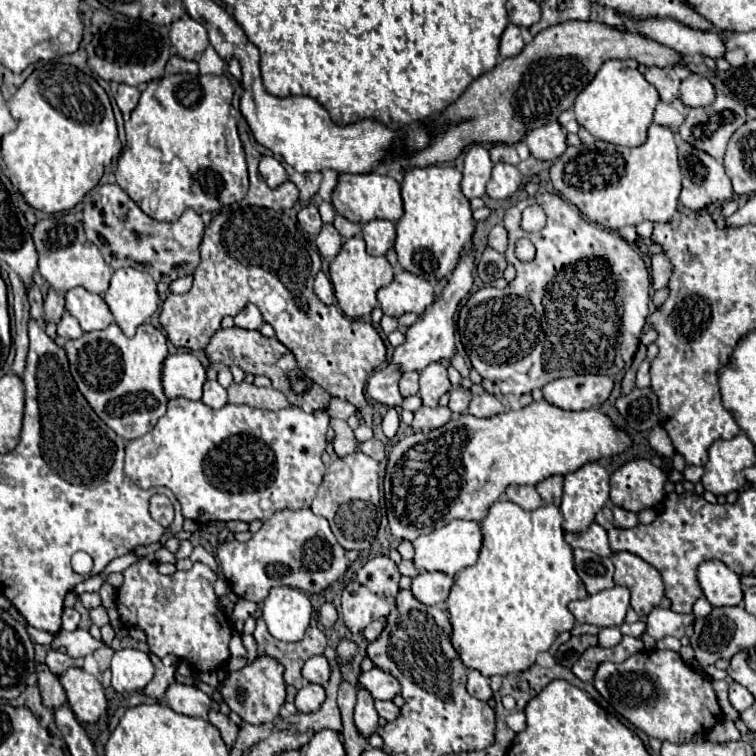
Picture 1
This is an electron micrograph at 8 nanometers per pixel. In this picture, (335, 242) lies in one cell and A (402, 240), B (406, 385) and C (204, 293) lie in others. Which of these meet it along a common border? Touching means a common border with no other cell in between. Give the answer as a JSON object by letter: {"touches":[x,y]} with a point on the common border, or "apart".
{"A":"apart","B":"apart","C":{"touches":[316,248]}}

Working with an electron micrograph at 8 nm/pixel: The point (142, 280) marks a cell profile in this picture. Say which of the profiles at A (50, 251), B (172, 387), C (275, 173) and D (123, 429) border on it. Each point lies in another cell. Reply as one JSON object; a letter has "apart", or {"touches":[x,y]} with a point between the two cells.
{"A":{"touches":[109,282]},"B":"apart","C":"apart","D":{"touches":[135,331]}}

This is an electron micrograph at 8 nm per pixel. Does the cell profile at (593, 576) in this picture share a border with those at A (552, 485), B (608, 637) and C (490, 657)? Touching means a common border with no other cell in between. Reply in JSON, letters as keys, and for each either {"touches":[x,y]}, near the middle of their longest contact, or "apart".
{"A":"apart","B":"apart","C":{"touches":[578,574]}}

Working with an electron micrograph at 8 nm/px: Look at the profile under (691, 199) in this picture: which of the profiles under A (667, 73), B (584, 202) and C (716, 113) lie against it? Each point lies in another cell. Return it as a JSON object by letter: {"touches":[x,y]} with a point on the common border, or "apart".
{"A":"apart","B":{"touches":[679,168]},"C":{"touches":[699,148]}}

